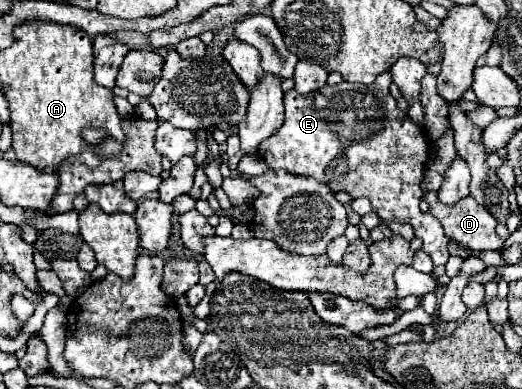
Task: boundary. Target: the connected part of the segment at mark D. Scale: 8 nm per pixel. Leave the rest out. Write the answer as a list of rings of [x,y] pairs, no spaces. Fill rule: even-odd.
[[[427,190],[423,194],[423,200],[429,204],[429,212],[441,222],[445,236],[449,240],[453,240],[455,244],[459,244],[461,248],[469,248],[469,250],[477,250],[477,252],[485,252],[485,250],[499,250],[503,246],[503,240],[495,234],[495,226],[497,220],[481,206],[475,202],[473,196],[465,196],[461,198],[461,202],[457,202],[457,206],[445,206],[439,202],[437,198],[439,192],[435,190]]]

